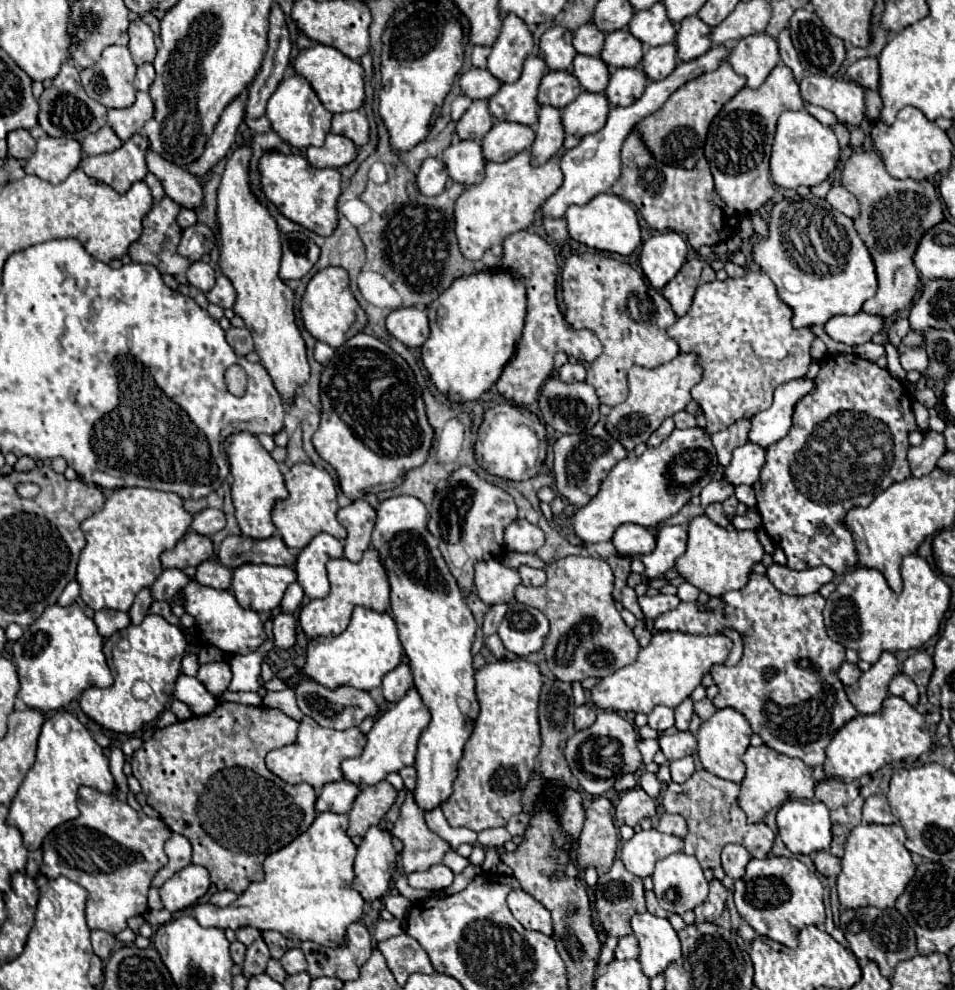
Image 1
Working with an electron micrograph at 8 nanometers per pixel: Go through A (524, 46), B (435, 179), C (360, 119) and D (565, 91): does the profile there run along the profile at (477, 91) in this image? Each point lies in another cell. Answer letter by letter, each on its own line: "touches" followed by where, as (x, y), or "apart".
A: touches (494, 76)
B: apart
C: apart
D: apart

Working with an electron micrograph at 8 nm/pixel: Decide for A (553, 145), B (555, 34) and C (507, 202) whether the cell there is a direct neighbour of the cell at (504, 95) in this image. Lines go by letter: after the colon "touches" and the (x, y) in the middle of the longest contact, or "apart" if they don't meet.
A: touches (537, 116)
B: touches (544, 61)
C: apart

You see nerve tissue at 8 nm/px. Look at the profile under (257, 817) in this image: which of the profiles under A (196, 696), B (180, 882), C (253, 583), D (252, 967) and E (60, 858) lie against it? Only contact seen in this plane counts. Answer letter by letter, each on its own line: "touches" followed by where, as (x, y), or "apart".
A: touches (207, 713)
B: touches (205, 868)
C: apart
D: apart
E: touches (166, 824)

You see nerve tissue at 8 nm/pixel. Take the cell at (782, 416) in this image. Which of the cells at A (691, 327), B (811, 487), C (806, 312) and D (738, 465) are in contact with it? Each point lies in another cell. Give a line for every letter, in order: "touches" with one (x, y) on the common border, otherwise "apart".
A: touches (772, 396)
B: touches (792, 414)
C: apart
D: touches (757, 444)

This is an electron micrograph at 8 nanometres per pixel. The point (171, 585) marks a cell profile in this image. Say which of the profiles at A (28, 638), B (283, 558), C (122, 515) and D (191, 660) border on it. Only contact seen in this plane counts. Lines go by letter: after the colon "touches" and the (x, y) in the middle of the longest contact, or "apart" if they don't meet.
A: apart
B: apart
C: touches (157, 577)
D: apart

